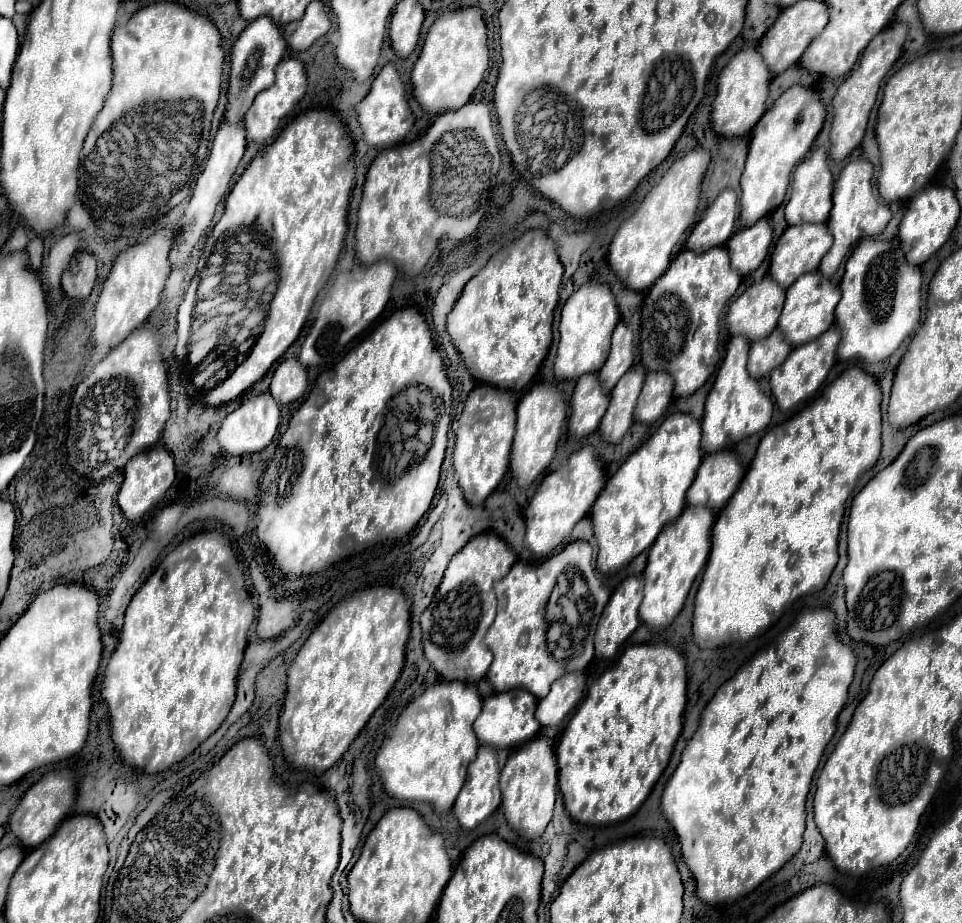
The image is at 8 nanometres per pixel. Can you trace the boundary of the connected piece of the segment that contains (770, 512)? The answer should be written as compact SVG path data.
M853 366L853 368L845 370L837 380L833 380L811 406L807 406L795 418L787 420L787 424L767 432L761 438L749 472L745 474L737 494L733 494L733 498L727 502L727 506L719 512L717 522L713 526L713 546L711 546L711 554L709 554L709 560L707 560L707 566L703 572L703 580L699 584L699 592L695 596L695 612L693 612L693 640L699 648L723 648L723 646L731 644L733 640L747 642L757 634L757 630L765 630L765 628L769 628L771 622L781 618L785 608L789 604L793 604L797 598L801 598L809 592L819 592L827 584L827 580L837 564L837 540L839 540L839 532L841 532L841 520L845 514L845 502L851 496L859 476L875 464L875 460L879 458L879 452L881 452L881 408L879 406L881 406L881 390L879 390L875 378L869 376L867 372L863 372L861 368Z

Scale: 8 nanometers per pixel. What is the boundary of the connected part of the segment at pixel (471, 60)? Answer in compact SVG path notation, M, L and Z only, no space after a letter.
M461 8L455 12L441 14L429 28L421 56L411 72L413 96L421 108L429 114L443 114L459 110L471 100L473 90L481 82L489 66L487 48L487 26L479 8Z

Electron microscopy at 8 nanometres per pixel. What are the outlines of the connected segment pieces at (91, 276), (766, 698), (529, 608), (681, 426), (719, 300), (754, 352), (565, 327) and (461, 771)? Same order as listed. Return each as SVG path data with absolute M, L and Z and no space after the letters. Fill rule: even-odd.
M89 252L77 254L77 272L65 272L61 278L61 286L67 292L67 296L75 296L77 300L83 300L91 294L95 282L97 282L97 260Z
M813 608L813 610L805 610L795 624L789 627L787 632L783 632L779 636L779 640L775 644L771 644L769 648L765 648L756 653L748 662L746 662L733 676L729 678L717 692L715 696L709 700L709 704L703 708L701 712L701 722L697 732L691 736L691 740L687 742L683 754L681 754L681 762L677 766L677 770L673 772L673 776L669 778L663 796L661 796L661 814L665 814L665 818L673 824L679 842L681 842L681 850L683 850L683 860L689 866L689 870L695 876L697 882L697 896L707 902L707 904L719 904L719 902L735 902L739 898L745 898L749 892L753 892L763 880L767 880L771 874L775 874L777 870L783 868L783 864L787 864L797 850L803 844L803 830L805 830L805 796L809 794L809 786L813 780L813 774L821 762L823 750L829 744L829 740L835 734L835 720L839 716L839 712L845 706L847 700L847 692L849 692L849 684L853 682L853 674L855 674L855 664L857 664L857 656L851 652L849 646L845 646L837 632L835 632L835 614L829 608Z
M573 542L573 544L565 546L563 552L551 556L549 560L545 560L543 564L539 564L535 568L525 562L515 562L511 572L495 584L499 608L497 608L495 622L487 630L485 644L489 646L489 650L495 656L491 668L487 672L487 678L495 686L497 692L525 688L541 700L541 698L545 698L545 694L549 694L549 686L553 680L557 680L561 674L567 674L569 670L585 670L587 664L591 662L593 654L579 654L577 658L573 658L573 662L555 660L549 654L547 642L545 642L547 628L549 628L549 624L545 620L545 608L547 608L549 596L553 590L553 578L559 578L559 574L569 570L569 566L581 570L581 574L589 586L589 592L595 600L595 620L597 620L599 614L603 612L611 592L595 576L593 550L587 542Z
M669 414L657 432L637 448L609 478L591 510L593 532L599 544L597 570L613 574L647 550L657 534L685 508L685 492L701 464L701 424L691 414Z
M717 246L701 254L693 250L683 250L671 262L669 270L649 288L643 302L643 312L641 312L641 344L639 344L641 362L645 364L649 372L663 370L663 372L673 374L675 396L691 396L715 372L715 366L719 360L717 340L719 340L719 330L721 330L721 318L723 318L729 298L737 292L739 284L741 284L741 276L737 274L737 270L729 266L727 250Z
M773 330L773 334L769 334L767 338L751 344L747 370L753 378L763 378L773 368L781 366L781 362L785 362L785 358L789 356L789 352L791 352L791 344L783 338L779 330Z
M593 280L583 284L577 292L573 292L561 310L561 320L559 320L561 338L559 338L555 366L553 366L555 378L577 380L583 374L599 372L607 360L611 334L617 322L619 322L617 302L607 284L599 284Z
M439 682L429 686L419 698L411 700L399 714L397 722L387 730L377 754L375 766L379 772L381 786L387 796L407 802L427 802L435 812L447 812L453 808L457 794L465 782L469 762L477 756L479 742L473 732L473 722L481 714L481 696L475 684L467 682Z

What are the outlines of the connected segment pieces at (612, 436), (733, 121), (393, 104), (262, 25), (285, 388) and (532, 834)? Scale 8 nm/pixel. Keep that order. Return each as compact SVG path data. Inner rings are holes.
M633 366L613 388L609 408L601 420L599 436L605 442L619 444L633 424L633 408L639 398L641 386L645 382L647 370L643 366Z
M749 46L737 52L731 58L731 62L721 70L717 80L717 96L713 100L713 110L711 110L713 130L723 138L737 138L749 134L753 126L759 122L759 118L765 114L769 82L771 82L771 72L765 66L757 46Z
M393 64L383 66L383 70L373 80L369 94L357 104L357 122L367 146L371 148L389 148L405 140L407 132L413 126L413 114L405 98L405 84Z
M261 16L241 32L241 36L235 40L233 50L231 50L231 72L229 72L229 92L227 92L227 110L225 110L225 120L231 124L243 122L245 110L253 104L253 98L269 88L275 78L275 66L285 54L285 40L279 32L279 28L273 24L269 16Z
M297 358L283 360L271 380L269 392L277 400L277 404L289 404L301 398L307 390L307 370Z
M533 738L525 746L511 752L505 768L501 770L501 794L501 808L509 826L525 840L539 840L553 816L557 798L555 748L547 738Z

